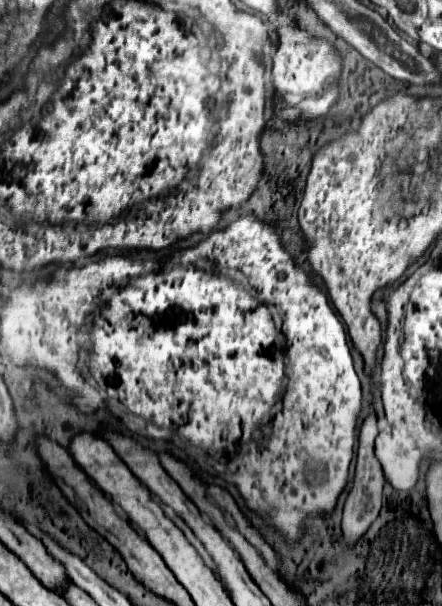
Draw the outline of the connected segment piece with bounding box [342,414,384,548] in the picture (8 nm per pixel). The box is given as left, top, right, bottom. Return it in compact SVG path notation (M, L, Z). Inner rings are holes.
M370 414L362 426L360 426L360 438L358 438L358 458L356 458L356 474L354 474L354 486L348 494L346 506L344 506L344 518L342 518L342 532L344 532L344 546L354 548L354 544L366 534L366 530L372 526L380 512L382 504L382 486L384 486L384 474L382 468L374 456L374 440L378 436L376 428L376 416Z

